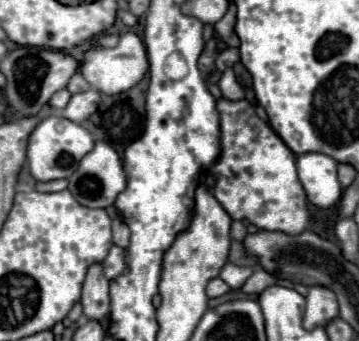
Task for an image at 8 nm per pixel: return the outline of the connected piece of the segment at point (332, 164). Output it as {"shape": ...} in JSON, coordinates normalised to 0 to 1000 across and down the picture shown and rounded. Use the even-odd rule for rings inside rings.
{"shape":[[[844,449],[827,460],[827,507],[855,584],[911,613],[933,601],[955,566],[939,531],[939,472],[900,449]]]}

